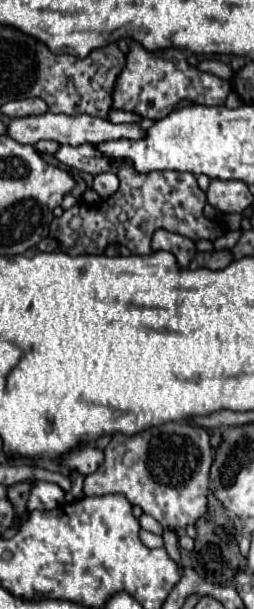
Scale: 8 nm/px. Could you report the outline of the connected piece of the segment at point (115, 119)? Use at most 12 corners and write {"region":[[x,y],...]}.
{"region":[[111,109],[107,119],[111,123],[141,121],[135,113]]}

